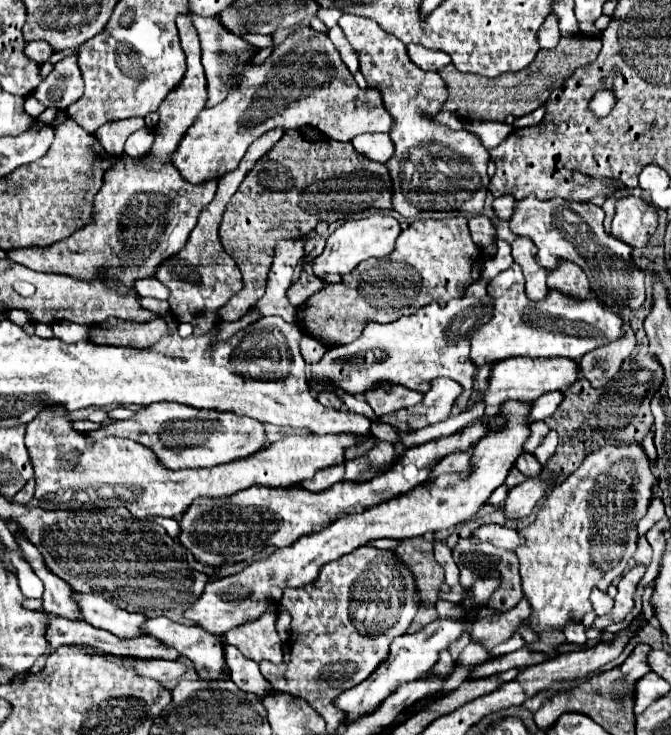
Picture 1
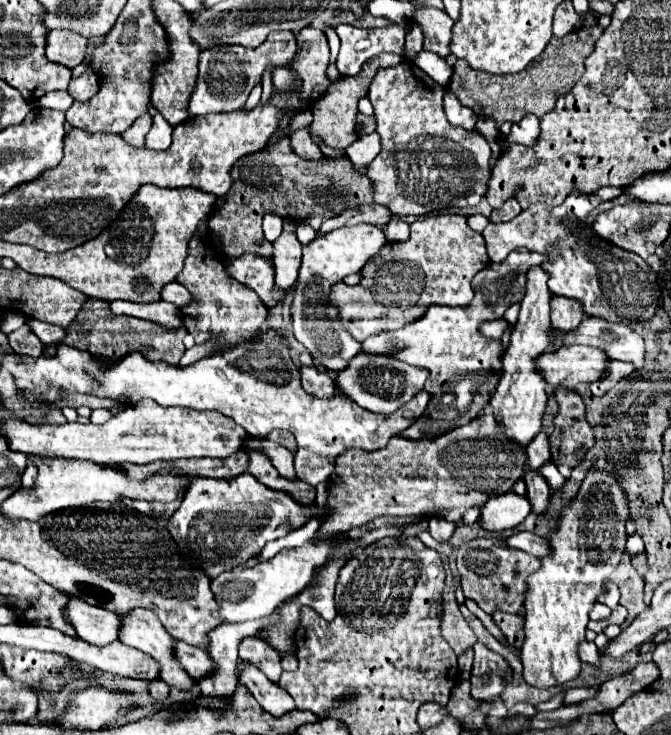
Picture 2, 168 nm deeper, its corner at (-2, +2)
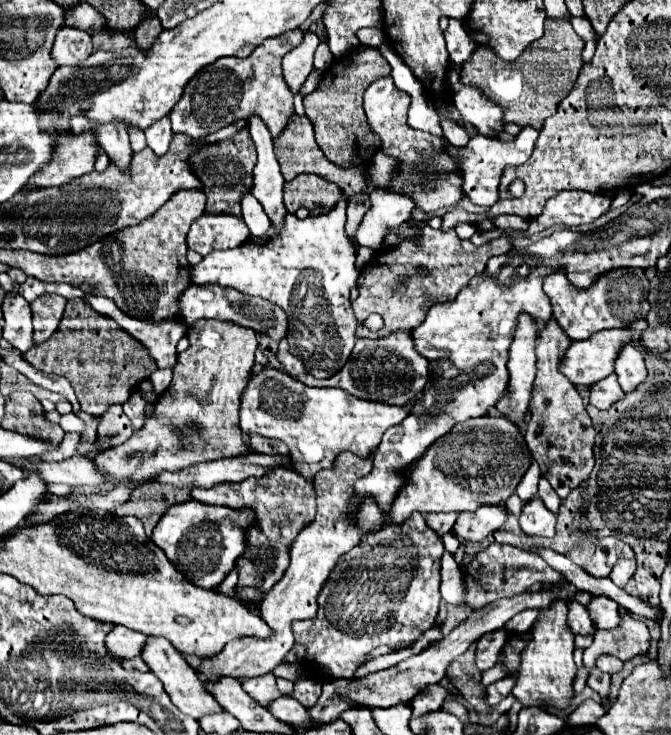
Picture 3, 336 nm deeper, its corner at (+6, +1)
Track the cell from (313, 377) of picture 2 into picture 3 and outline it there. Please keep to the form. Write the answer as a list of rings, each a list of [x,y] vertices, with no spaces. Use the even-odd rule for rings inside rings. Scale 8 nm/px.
[[[278,350],[276,352],[276,358],[280,360],[280,364],[282,364],[282,368],[286,370],[286,372],[290,372],[292,376],[296,376],[296,374],[302,374],[302,372],[306,372],[306,368],[302,368],[302,360],[298,360],[296,356],[292,356],[288,350]]]

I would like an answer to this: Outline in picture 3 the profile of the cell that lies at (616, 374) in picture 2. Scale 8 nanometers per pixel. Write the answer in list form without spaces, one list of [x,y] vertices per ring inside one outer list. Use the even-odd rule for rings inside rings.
[[[610,374],[598,384],[594,384],[590,392],[590,404],[596,406],[598,410],[608,410],[612,404],[616,404],[622,398],[624,398],[624,392],[616,380],[616,374]]]

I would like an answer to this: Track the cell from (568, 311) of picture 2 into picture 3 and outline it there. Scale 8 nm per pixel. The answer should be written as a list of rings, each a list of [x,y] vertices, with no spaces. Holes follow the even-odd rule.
[[[552,318],[540,330],[540,338],[536,342],[536,378],[530,400],[530,422],[524,434],[528,448],[534,460],[540,466],[540,474],[552,484],[560,498],[566,498],[570,490],[578,488],[584,480],[588,480],[594,468],[594,438],[596,428],[584,408],[580,394],[574,384],[560,372],[560,362],[564,352],[570,346],[570,338],[558,328],[558,322]]]

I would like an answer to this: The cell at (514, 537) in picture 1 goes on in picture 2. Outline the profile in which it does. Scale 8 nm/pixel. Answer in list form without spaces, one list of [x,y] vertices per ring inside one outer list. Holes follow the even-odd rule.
[[[520,531],[520,533],[514,533],[510,537],[504,539],[504,543],[508,547],[514,547],[514,549],[522,549],[534,557],[542,557],[542,555],[548,555],[550,547],[546,547],[546,539],[544,537],[538,537],[534,533],[528,533],[528,531]]]

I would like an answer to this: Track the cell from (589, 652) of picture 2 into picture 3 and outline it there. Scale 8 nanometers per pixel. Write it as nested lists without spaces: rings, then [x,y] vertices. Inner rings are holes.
[[[594,668],[594,672],[588,678],[588,686],[602,696],[602,704],[604,706],[610,706],[610,700],[608,700],[608,694],[610,694],[610,674],[604,674],[598,668]]]

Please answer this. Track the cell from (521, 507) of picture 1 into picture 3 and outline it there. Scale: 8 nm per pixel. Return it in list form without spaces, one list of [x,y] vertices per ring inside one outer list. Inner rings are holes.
[[[478,508],[478,512],[462,512],[452,528],[452,532],[466,542],[482,542],[488,534],[498,530],[508,512],[506,508]]]

